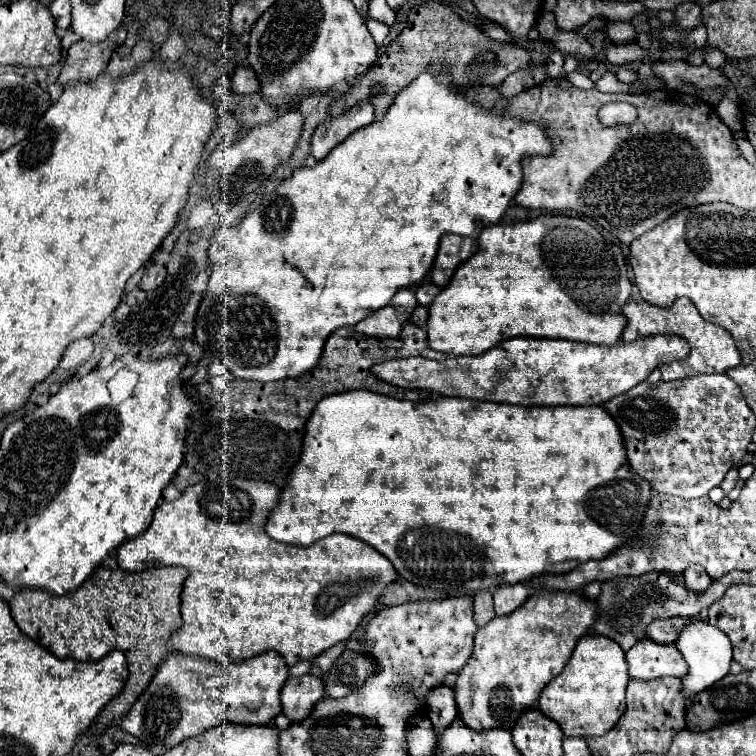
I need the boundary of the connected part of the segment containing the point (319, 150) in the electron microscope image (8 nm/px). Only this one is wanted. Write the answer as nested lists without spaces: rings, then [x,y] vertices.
[[[360,101],[352,109],[344,111],[338,117],[332,117],[316,127],[312,139],[312,155],[316,161],[322,161],[334,147],[338,147],[348,135],[370,125],[374,121],[374,105],[370,101]]]

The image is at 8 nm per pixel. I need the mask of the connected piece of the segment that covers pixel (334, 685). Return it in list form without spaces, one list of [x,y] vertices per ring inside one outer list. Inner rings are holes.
[[[344,651],[324,679],[326,695],[330,699],[346,697],[354,689],[360,689],[372,671],[374,671],[374,665],[366,655]]]

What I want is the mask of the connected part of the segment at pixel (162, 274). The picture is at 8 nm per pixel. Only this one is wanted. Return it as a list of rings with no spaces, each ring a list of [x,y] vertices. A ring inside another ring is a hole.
[[[150,263],[150,265],[146,265],[144,275],[142,275],[138,287],[142,291],[154,291],[156,287],[160,287],[164,283],[164,279],[166,279],[166,267],[164,265]]]

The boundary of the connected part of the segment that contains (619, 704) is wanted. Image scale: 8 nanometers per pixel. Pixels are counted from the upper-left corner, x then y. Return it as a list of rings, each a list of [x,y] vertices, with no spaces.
[[[584,635],[566,663],[564,671],[554,677],[540,693],[540,711],[554,719],[566,737],[590,737],[610,731],[624,713],[624,693],[628,685],[628,663],[622,647],[602,635]]]

